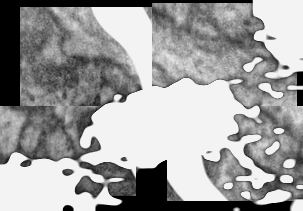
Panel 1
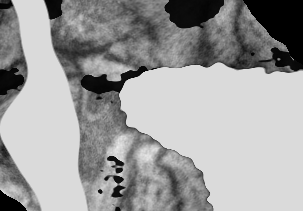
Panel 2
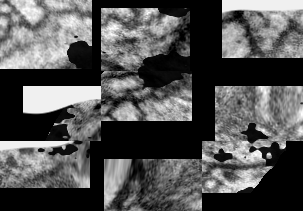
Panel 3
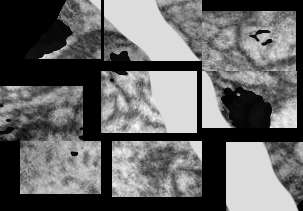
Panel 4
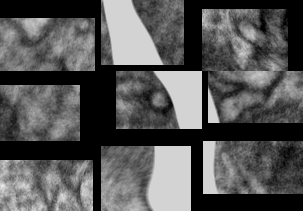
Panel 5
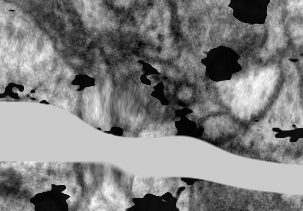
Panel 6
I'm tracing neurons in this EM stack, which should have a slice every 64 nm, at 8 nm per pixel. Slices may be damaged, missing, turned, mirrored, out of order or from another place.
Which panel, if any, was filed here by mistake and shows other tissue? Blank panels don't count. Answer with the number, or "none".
4

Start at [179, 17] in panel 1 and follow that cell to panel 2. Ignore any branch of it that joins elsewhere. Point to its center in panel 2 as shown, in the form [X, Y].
[220, 24]

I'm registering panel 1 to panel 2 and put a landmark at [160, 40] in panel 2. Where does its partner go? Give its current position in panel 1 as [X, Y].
[125, 62]

